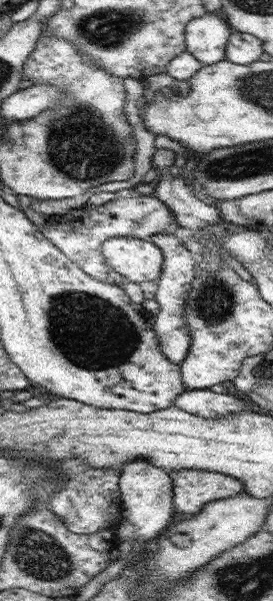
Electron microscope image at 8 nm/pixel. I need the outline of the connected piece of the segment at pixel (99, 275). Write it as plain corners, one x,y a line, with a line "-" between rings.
144,194
140,197
115,198
109,203
99,205
99,207
87,207
85,204
81,208
69,210
67,214
61,217
49,217
47,224
39,227
39,229
50,243
59,248
87,275
102,282
117,285
119,283
120,286
128,279
117,273
105,260
101,246
107,239
111,237
132,237
150,240
158,234
182,233
171,208
157,196

